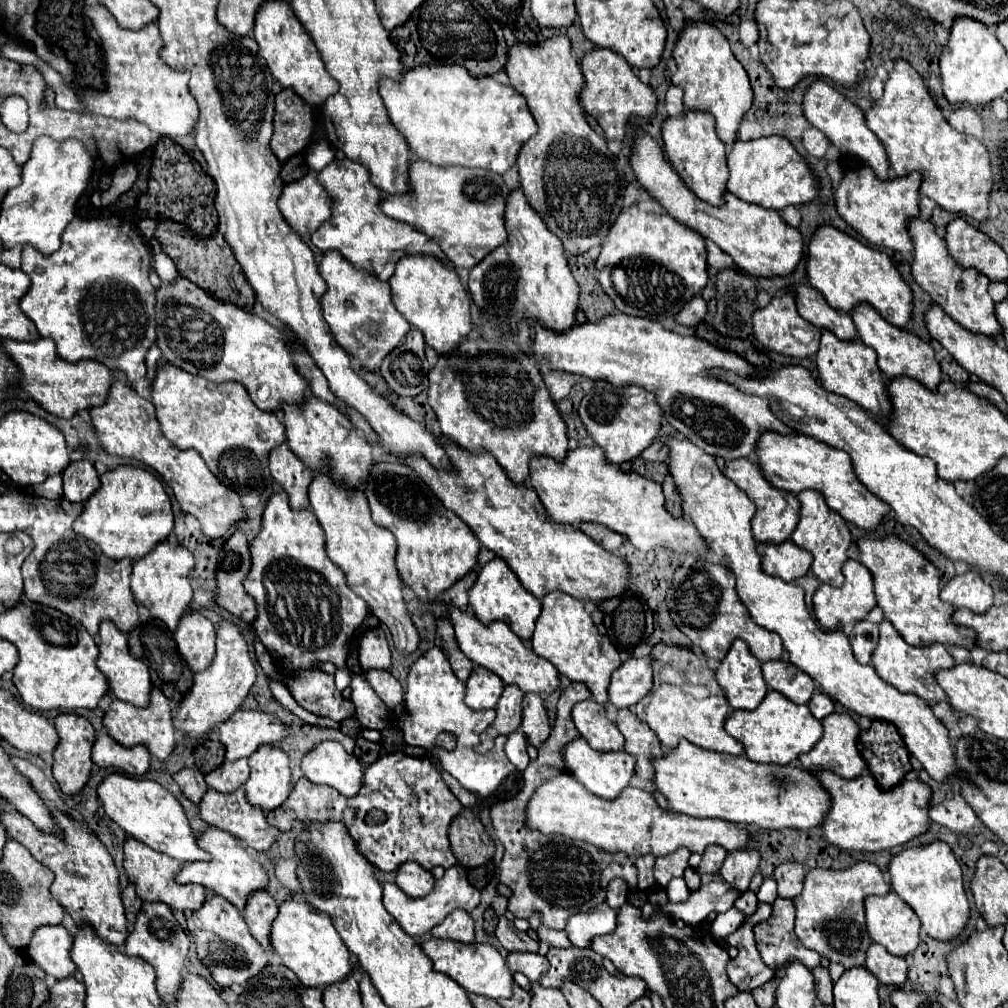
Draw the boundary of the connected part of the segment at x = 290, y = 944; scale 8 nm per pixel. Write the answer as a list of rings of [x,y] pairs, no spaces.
[[[288,899],[278,907],[278,915],[272,921],[270,945],[282,963],[294,971],[304,987],[324,989],[326,985],[342,981],[350,971],[350,953],[334,929],[328,913],[314,909],[302,899]]]

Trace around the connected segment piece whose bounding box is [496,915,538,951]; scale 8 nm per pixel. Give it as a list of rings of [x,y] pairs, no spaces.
[[[504,915],[500,917],[500,923],[496,927],[496,939],[508,951],[538,951],[538,941],[518,931]]]

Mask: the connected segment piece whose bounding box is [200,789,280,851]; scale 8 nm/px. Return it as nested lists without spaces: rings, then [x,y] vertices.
[[[208,789],[200,801],[200,817],[208,825],[214,825],[218,829],[224,829],[224,831],[236,835],[242,843],[246,843],[250,849],[256,849],[256,851],[268,851],[280,835],[278,829],[272,829],[266,823],[264,811],[260,807],[254,807],[248,803],[244,789],[238,789],[234,793],[220,793],[216,789]]]

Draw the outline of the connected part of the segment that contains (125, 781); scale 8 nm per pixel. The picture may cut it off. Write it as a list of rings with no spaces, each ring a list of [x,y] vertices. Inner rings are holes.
[[[108,773],[100,781],[96,791],[98,791],[98,799],[104,805],[106,815],[112,821],[116,821],[134,839],[182,863],[208,859],[208,855],[200,847],[196,847],[196,837],[192,835],[192,829],[188,825],[182,805],[160,783],[152,779],[138,779],[138,777],[122,775],[122,773]]]

